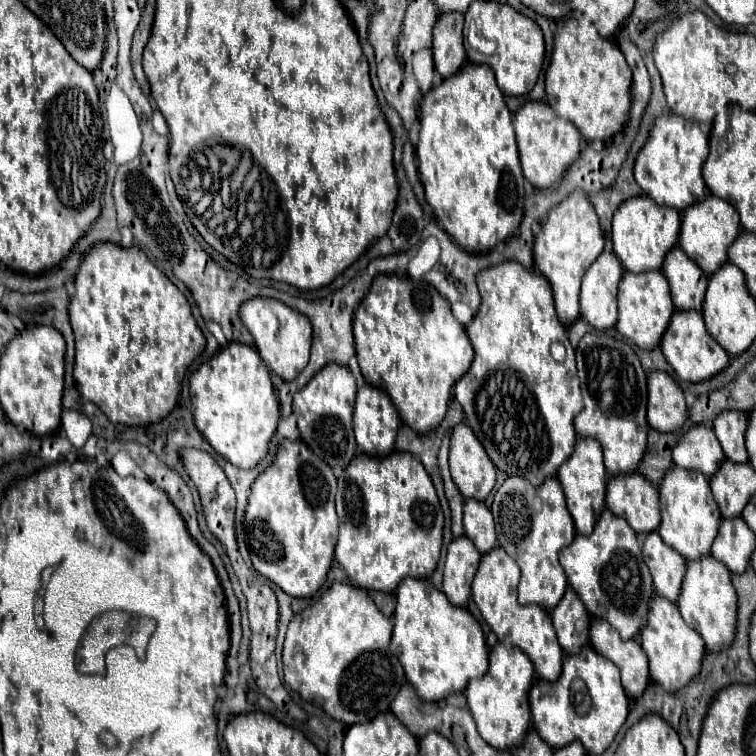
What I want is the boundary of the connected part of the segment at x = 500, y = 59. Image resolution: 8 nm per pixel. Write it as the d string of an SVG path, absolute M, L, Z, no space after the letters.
M474 1L466 11L466 33L468 33L468 25L472 21L484 33L484 37L494 39L498 43L498 49L492 57L488 57L466 43L468 61L490 65L496 75L498 87L504 95L524 95L524 93L532 91L532 87L540 75L542 63L544 63L544 39L542 39L540 27L526 15L518 13L508 3L500 5L494 1Z

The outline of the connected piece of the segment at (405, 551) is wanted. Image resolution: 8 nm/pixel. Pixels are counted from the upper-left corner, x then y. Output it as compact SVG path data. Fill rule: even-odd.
M400 451L384 455L380 459L364 453L356 455L356 459L352 459L344 475L338 479L336 511L340 519L340 537L336 543L334 557L354 585L362 589L392 593L404 577L424 579L430 577L436 569L442 549L444 515L432 479L426 473L424 465L414 459L414 455Z

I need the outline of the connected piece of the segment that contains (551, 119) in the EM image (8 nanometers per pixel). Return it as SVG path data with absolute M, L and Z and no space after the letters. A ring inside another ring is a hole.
M546 101L524 103L516 111L516 115L512 119L512 125L514 125L516 141L518 141L522 171L534 187L544 189L544 187L552 185L556 179L560 179L564 169L580 153L580 131L570 121L560 119Z

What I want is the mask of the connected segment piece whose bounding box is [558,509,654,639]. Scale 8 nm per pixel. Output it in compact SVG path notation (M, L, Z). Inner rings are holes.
M604 509L594 531L590 535L578 533L558 557L570 587L580 595L590 615L606 619L622 639L632 639L642 629L654 587L638 545L638 535L626 523L626 519Z

